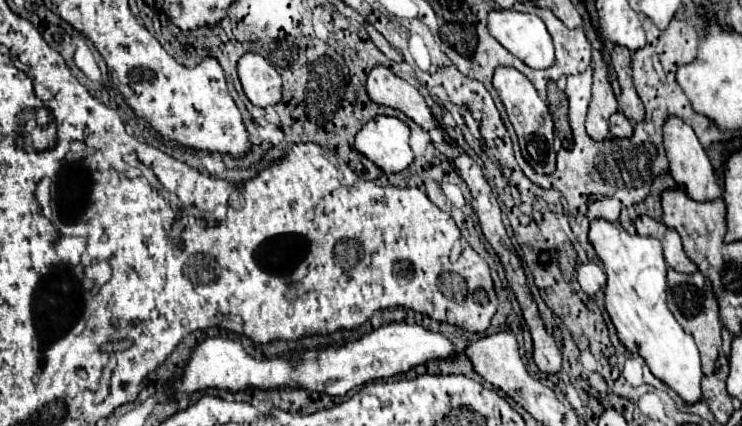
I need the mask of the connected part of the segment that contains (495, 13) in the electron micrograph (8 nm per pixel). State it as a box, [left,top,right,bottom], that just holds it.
[488,10,554,68]

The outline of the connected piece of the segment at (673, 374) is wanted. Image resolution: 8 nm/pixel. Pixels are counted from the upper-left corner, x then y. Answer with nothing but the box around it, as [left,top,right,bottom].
[588,218,702,402]

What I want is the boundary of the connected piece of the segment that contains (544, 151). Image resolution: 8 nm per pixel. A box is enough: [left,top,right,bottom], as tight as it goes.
[492,66,556,174]

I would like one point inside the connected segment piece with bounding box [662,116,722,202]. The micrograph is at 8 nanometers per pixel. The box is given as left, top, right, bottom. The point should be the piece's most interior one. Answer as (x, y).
(689, 165)

